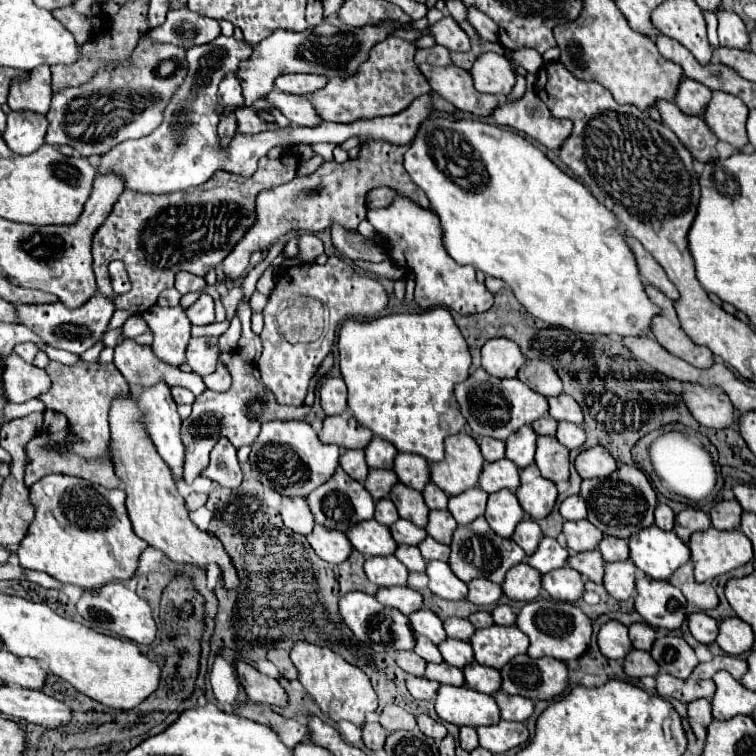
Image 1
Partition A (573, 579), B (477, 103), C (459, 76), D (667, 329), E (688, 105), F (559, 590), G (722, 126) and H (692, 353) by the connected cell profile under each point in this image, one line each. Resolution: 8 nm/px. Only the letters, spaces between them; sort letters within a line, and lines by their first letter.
A F
B C
D H
E
G

